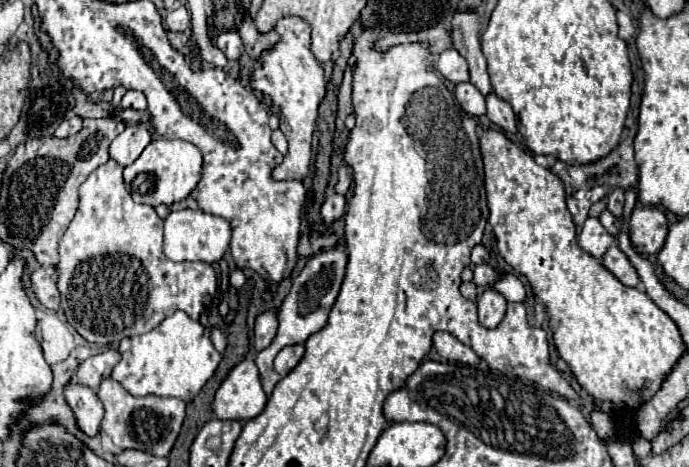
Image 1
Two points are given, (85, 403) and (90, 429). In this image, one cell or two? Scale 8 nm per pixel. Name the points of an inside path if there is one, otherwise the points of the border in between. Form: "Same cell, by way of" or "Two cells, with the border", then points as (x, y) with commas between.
Same cell, by way of (86, 417)

